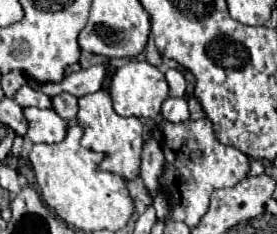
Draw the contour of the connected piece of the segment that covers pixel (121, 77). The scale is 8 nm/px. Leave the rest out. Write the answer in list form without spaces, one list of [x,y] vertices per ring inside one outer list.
[[[129,61],[127,65],[119,67],[111,77],[109,93],[113,97],[113,109],[125,117],[139,117],[139,119],[153,119],[161,113],[161,103],[169,97],[169,85],[165,75],[147,61]]]

